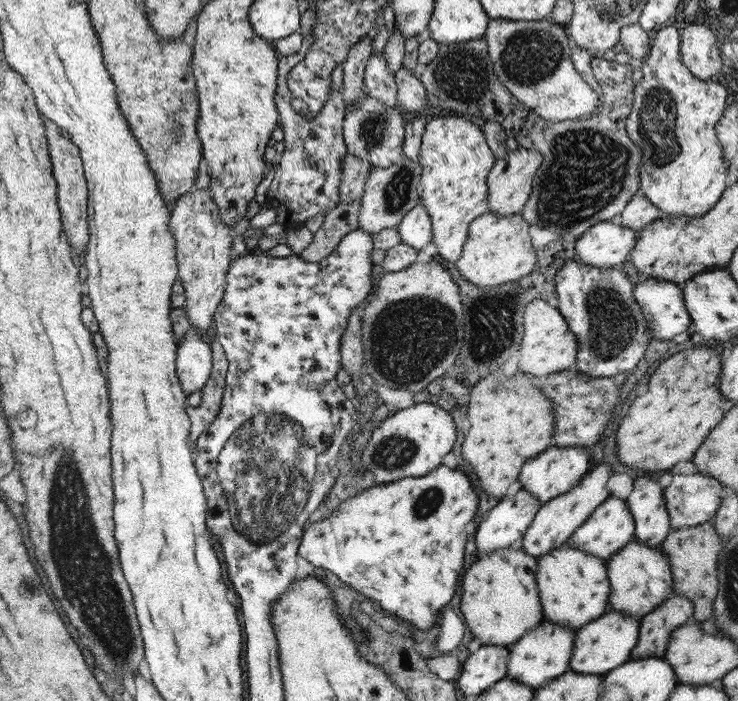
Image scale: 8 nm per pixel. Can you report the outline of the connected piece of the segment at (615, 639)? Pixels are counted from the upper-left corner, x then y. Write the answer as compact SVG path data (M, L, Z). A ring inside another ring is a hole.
M611 608L595 620L584 624L576 631L574 645L568 668L582 675L603 675L612 668L617 668L630 658L631 649L638 639L639 619L624 615Z

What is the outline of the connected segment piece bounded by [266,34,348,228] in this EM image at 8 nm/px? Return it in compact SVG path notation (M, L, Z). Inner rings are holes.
M305 35L297 53L278 56L276 62L274 105L278 114L277 126L283 133L284 149L268 187L266 205L276 212L275 225L283 227L298 228L311 216L317 216L318 212L327 212L336 207L339 202L342 158L348 154L342 139L345 113L342 88L332 89L329 86L325 102L310 119L296 114L289 105L292 99L286 85L289 71L302 60L313 45L313 40L313 35Z

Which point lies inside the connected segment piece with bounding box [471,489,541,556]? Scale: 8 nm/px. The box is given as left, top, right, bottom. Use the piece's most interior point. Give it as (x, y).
(504, 524)

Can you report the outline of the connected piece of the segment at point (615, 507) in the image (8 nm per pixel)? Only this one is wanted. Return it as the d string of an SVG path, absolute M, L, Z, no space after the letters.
M609 496L601 504L598 504L593 512L589 513L583 524L573 531L567 542L569 542L570 547L575 547L578 551L607 560L623 545L632 541L633 535L634 520L630 515L626 502Z

